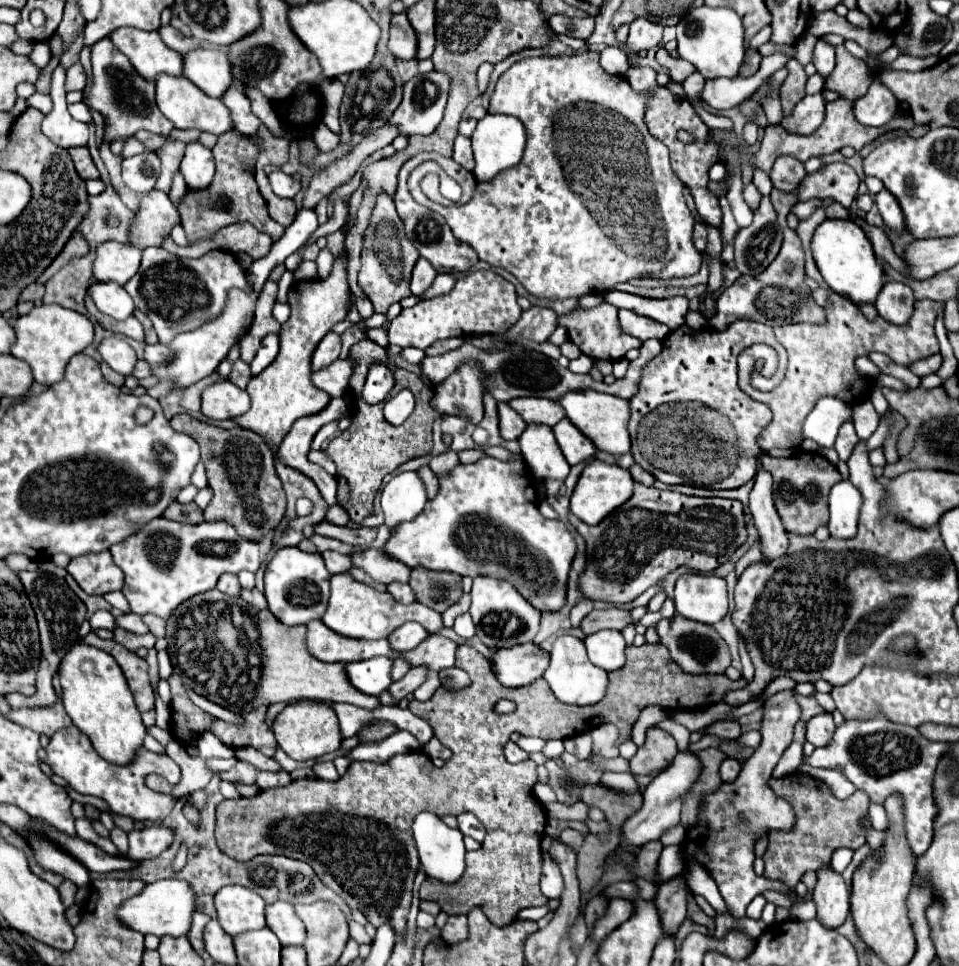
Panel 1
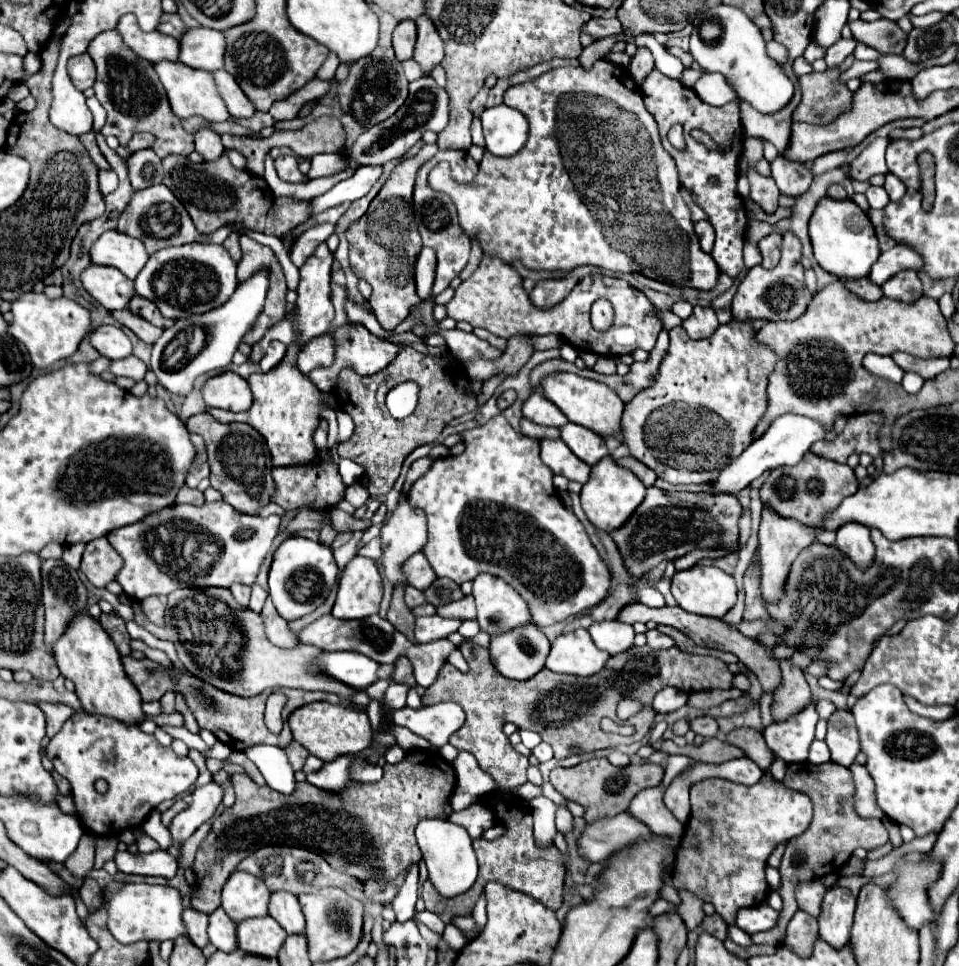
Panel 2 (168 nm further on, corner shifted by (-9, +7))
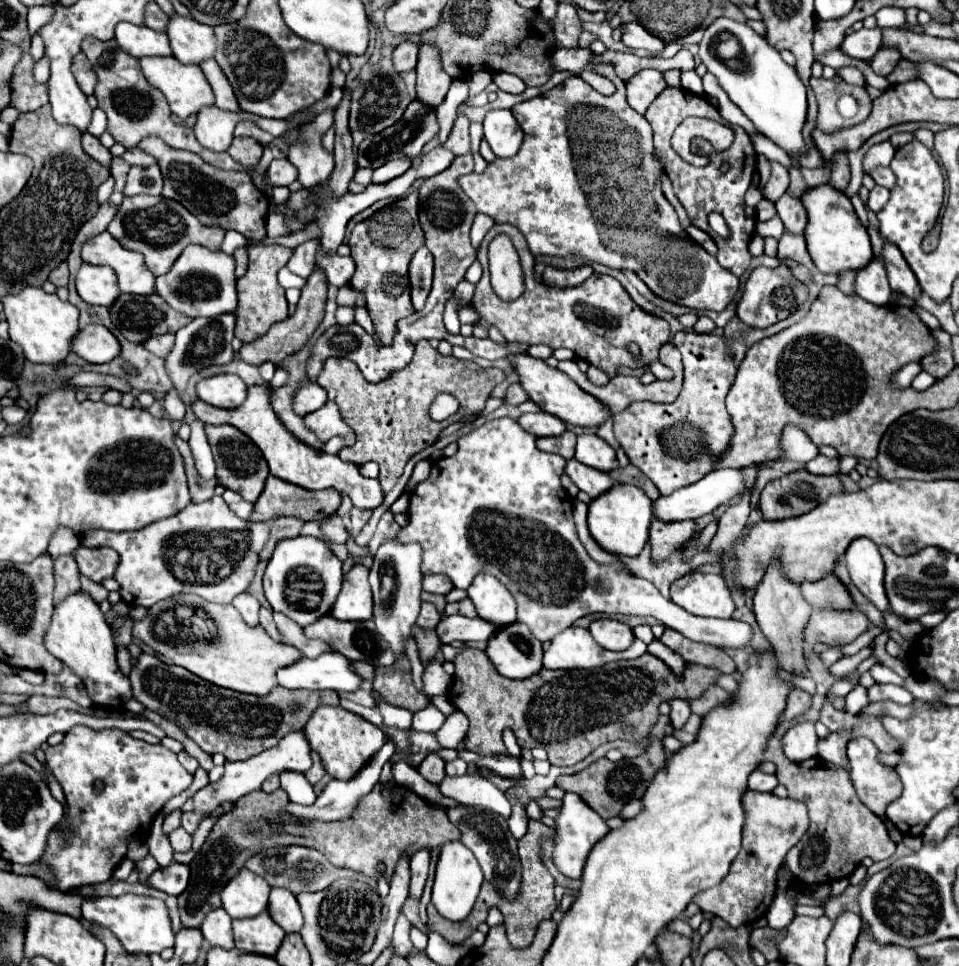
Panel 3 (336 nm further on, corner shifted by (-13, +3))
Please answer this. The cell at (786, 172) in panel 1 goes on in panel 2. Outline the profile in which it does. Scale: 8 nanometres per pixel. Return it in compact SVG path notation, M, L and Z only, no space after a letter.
M781 155L771 163L771 173L781 195L789 195L789 197L801 197L813 181L811 171L803 167L803 163L789 161L787 157Z

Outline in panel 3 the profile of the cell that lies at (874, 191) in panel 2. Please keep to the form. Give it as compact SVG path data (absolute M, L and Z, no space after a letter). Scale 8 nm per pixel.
M875 185L875 189L869 193L869 201L867 201L867 207L871 209L871 211L881 211L885 205L887 205L887 199L891 197L891 193L889 193L889 189L885 189L885 187L879 187L879 185Z

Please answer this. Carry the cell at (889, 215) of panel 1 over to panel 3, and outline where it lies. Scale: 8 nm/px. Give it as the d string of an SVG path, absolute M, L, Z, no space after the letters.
M879 167L879 169L873 169L873 171L871 171L871 177L875 179L875 183L877 183L877 185L887 187L887 189L895 189L897 179L895 179L895 173L893 173L889 167Z

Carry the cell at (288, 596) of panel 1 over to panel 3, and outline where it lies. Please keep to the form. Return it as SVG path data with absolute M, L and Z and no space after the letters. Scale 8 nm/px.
M299 535L277 543L263 575L263 589L273 611L287 615L301 627L307 627L323 615L329 615L341 591L341 579L341 561L331 553L327 543Z

